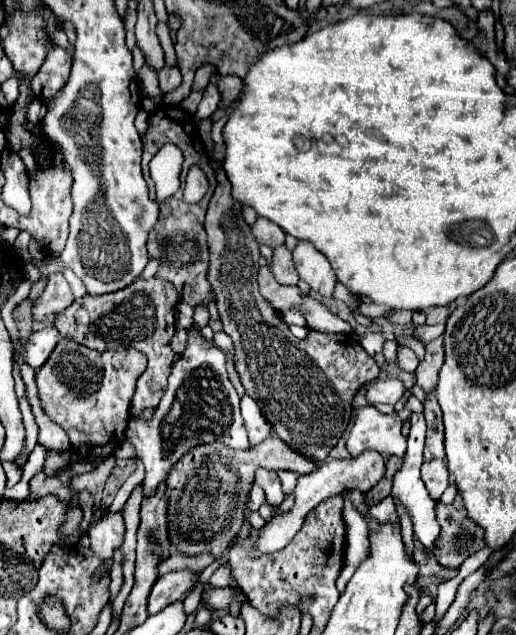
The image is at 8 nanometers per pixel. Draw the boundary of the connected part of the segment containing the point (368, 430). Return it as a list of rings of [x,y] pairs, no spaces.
[[[375,406],[359,408],[345,444],[351,458],[357,458],[365,450],[377,450],[383,456],[395,454],[403,458],[407,440],[401,434],[401,426],[411,413],[411,410],[404,408],[397,414],[387,416],[381,414]]]

